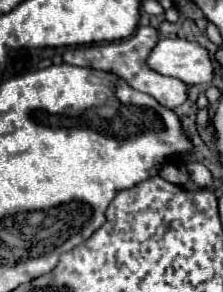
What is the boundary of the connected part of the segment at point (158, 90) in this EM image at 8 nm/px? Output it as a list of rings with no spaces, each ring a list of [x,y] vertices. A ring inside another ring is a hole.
[[[140,26],[132,38],[128,40],[120,40],[120,42],[110,42],[110,44],[94,44],[94,46],[78,46],[78,48],[70,48],[62,54],[64,62],[66,64],[72,64],[72,66],[86,66],[86,68],[94,68],[94,70],[104,70],[104,72],[112,72],[116,76],[120,76],[122,80],[126,80],[134,90],[140,90],[140,92],[146,92],[150,94],[152,98],[156,98],[164,108],[176,108],[180,104],[186,102],[186,92],[188,92],[188,86],[178,80],[178,78],[168,78],[168,76],[162,76],[158,72],[154,72],[150,66],[148,66],[148,56],[150,52],[154,50],[154,46],[158,44],[158,30],[152,28],[152,26]]]

